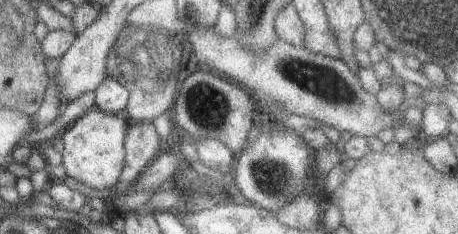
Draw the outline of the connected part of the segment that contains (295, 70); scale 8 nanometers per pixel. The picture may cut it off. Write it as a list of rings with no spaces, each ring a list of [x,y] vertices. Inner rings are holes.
[[[193,29],[187,39],[199,63],[207,65],[214,73],[223,73],[236,81],[255,100],[271,103],[275,107],[270,114],[271,122],[284,120],[288,115],[303,115],[314,122],[328,125],[337,131],[347,131],[351,136],[376,137],[382,129],[393,129],[397,113],[385,113],[374,94],[363,91],[356,73],[339,59],[311,53],[303,47],[275,39],[266,50],[252,50],[239,45],[233,37],[223,37],[207,29]],[[237,49],[239,53],[233,53]]]

